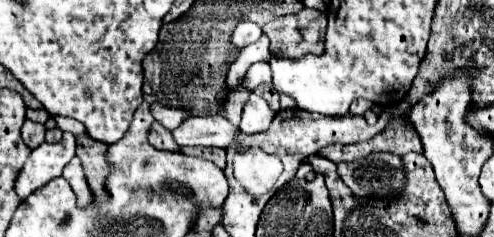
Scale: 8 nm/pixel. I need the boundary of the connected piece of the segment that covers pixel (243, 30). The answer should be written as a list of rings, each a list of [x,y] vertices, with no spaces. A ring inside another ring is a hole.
[[[239,22],[231,36],[231,42],[235,48],[241,50],[241,48],[249,46],[251,42],[259,40],[259,36],[261,36],[261,28],[255,22]]]

